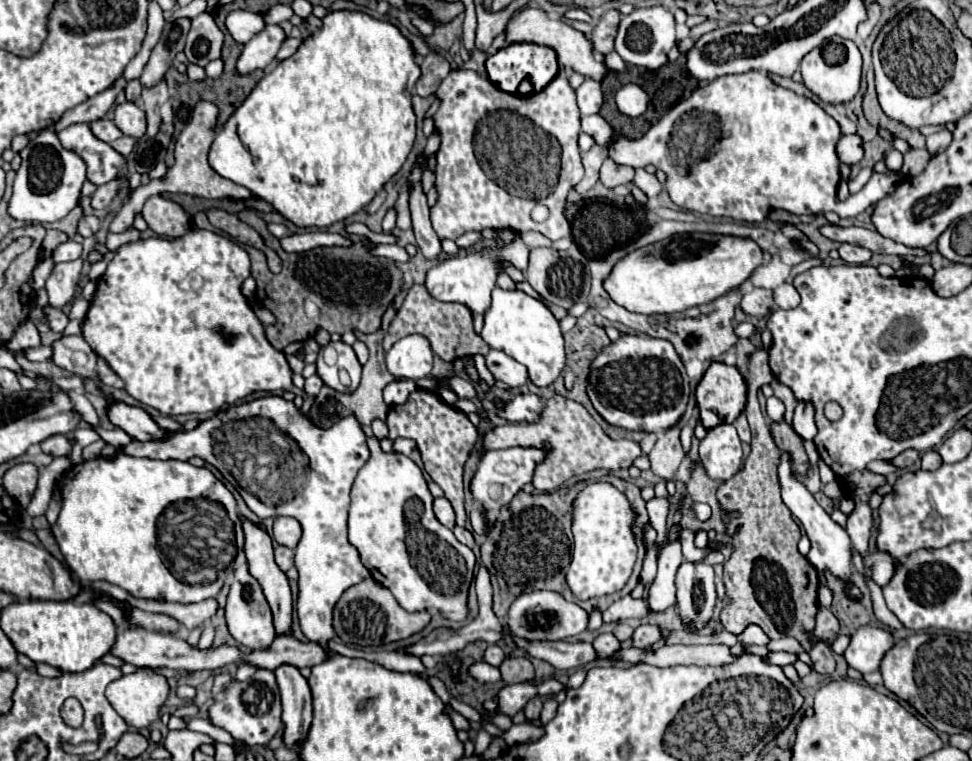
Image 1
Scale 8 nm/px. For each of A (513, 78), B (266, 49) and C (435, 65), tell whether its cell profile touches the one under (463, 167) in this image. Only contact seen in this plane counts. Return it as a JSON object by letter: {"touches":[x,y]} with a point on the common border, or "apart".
{"A":{"touches":[499,87]},"B":"apart","C":{"touches":[441,81]}}

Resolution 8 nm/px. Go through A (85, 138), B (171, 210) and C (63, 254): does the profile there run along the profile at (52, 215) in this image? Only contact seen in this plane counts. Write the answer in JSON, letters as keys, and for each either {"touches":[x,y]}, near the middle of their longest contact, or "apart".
{"A":{"touches":[75,152]},"B":"apart","C":"apart"}

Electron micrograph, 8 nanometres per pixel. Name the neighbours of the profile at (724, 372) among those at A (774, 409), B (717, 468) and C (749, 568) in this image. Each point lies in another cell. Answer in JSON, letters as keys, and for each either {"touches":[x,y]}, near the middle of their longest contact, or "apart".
{"A":"apart","B":{"touches":[720,423]},"C":{"touches":[746,393]}}

